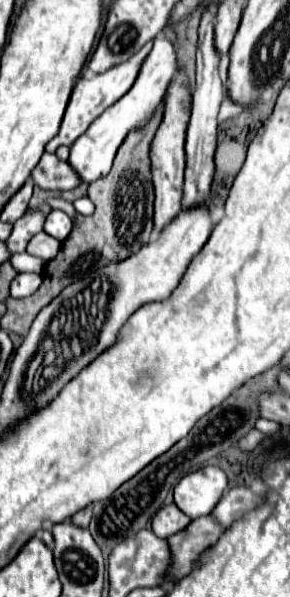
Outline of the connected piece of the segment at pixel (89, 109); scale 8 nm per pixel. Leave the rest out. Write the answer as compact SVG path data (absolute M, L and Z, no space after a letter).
M149 41L138 54L134 54L132 58L128 58L126 62L118 64L118 66L112 66L110 70L102 72L102 74L86 74L82 76L76 84L74 84L74 90L72 90L72 96L70 96L70 102L68 102L68 108L66 108L66 114L64 114L64 120L62 120L62 126L60 126L60 132L46 144L46 152L56 152L58 146L72 146L74 140L78 136L82 136L86 132L86 128L108 108L112 106L114 102L118 102L126 92L128 88L134 84L136 76L138 76L138 70L140 70L140 64L144 62L144 58L148 56L148 52L152 50L153 41Z

